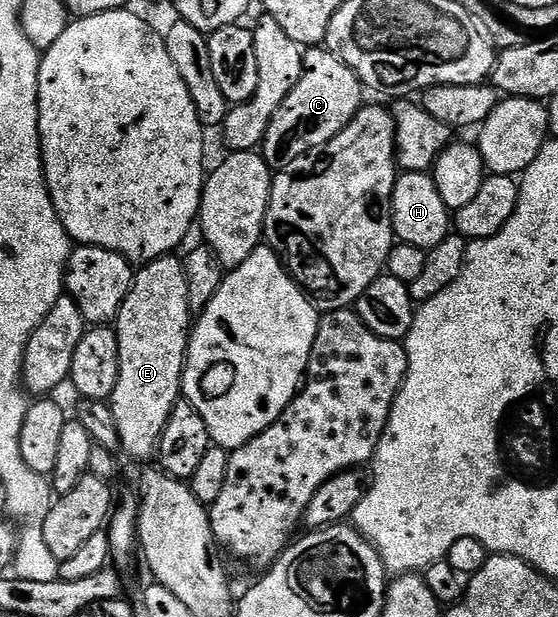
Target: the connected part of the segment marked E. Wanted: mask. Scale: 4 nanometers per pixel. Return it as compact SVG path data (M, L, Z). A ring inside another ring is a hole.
M174 255L147 261L135 272L128 295L118 312L116 332L120 343L120 375L116 391L110 396L110 410L116 419L121 452L134 461L146 461L158 452L158 440L182 397L182 368L186 365L186 347L190 343L192 314L188 303L188 279L182 261Z

